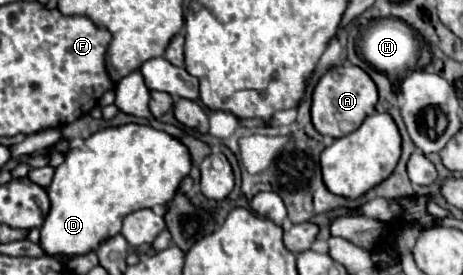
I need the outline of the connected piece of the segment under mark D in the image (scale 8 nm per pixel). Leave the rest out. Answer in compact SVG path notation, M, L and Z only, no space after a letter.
M126 124L126 126L106 128L106 130L100 130L100 132L92 134L92 136L84 142L82 148L70 150L70 154L66 154L64 162L56 168L54 180L52 180L52 184L48 186L50 212L48 212L48 216L46 216L46 220L44 220L42 228L40 228L40 248L42 248L48 256L52 256L52 258L56 258L58 254L64 254L64 256L84 256L84 254L88 254L88 252L96 252L96 248L98 248L106 238L112 238L112 236L118 234L118 230L122 228L122 220L124 220L128 214L132 214L132 212L136 212L136 210L142 210L142 208L154 208L154 206L164 206L164 204L168 204L168 202L174 198L176 190L180 188L182 178L190 172L190 166L192 166L192 162L190 162L190 154L188 154L188 150L186 150L186 146L184 146L180 140L176 140L174 136L170 136L170 134L166 134L166 132L160 132L160 130L152 128L152 126Z

